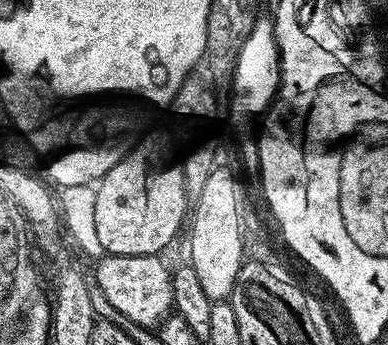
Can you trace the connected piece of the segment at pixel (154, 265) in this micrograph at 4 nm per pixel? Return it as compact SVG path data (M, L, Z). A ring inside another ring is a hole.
M105 253L100 257L102 259L97 263L97 285L95 281L96 290L101 290L102 297L107 301L106 304L108 304L109 307L119 309L119 313L123 313L123 317L125 319L135 321L135 325L143 325L144 327L153 329L160 325L161 322L165 320L166 315L173 311L173 294L171 293L171 281L173 280L173 276L171 274L170 268L168 266L165 268L165 263L163 261L164 258L162 258L161 255L110 255Z

